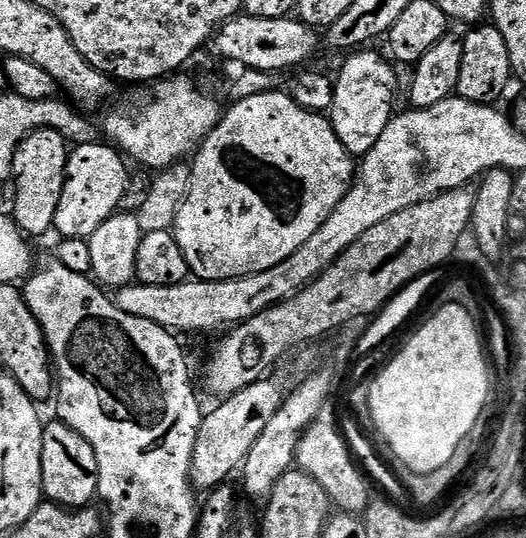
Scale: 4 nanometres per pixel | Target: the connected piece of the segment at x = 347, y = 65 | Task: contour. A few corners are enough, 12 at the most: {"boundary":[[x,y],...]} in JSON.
{"boundary":[[354,51],[336,74],[330,126],[361,159],[394,109],[394,69]]}

